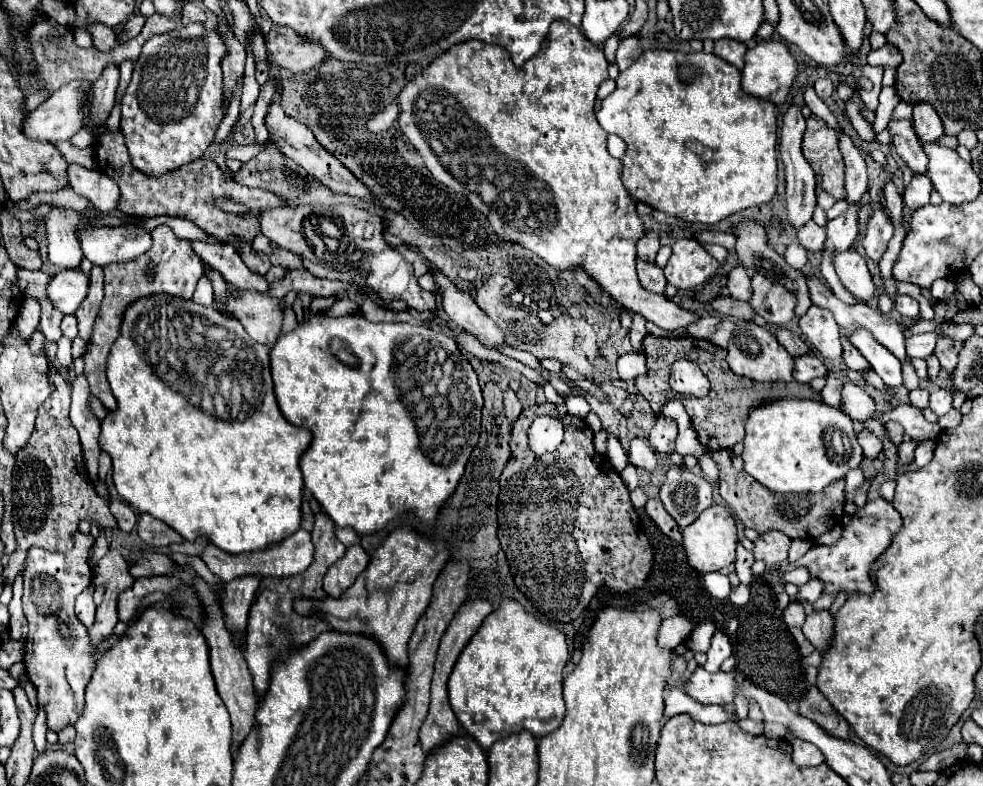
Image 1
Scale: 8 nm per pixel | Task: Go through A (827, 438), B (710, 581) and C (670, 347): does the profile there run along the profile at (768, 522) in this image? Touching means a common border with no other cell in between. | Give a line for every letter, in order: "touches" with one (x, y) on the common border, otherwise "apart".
A: touches (788, 493)
B: apart
C: touches (720, 449)

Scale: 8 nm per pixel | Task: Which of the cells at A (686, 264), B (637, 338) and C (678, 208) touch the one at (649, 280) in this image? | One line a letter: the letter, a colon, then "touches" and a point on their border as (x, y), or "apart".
A: touches (665, 276)
B: apart
C: apart

